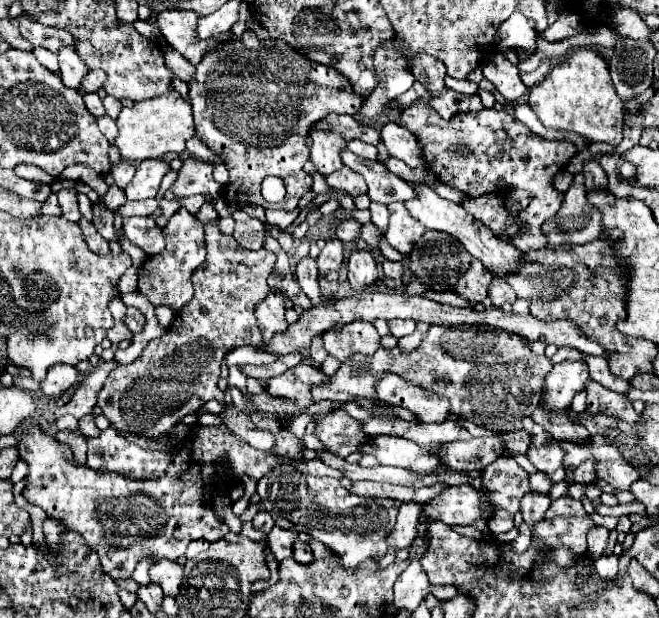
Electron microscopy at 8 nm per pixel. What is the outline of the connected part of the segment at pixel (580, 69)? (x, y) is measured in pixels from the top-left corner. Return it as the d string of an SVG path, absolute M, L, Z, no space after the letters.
M578 48L570 52L570 60L556 64L540 84L530 88L528 104L546 128L576 132L588 142L606 142L610 146L622 142L624 102L612 86L606 60L590 48Z

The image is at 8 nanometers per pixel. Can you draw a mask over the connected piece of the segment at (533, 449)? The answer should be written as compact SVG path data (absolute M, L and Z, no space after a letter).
M531 417L524 418L522 424L523 429L531 436L530 450L526 458L536 466L536 470L546 472L554 484L562 482L564 480L564 468L562 468L564 452L562 452L560 442L548 436Z

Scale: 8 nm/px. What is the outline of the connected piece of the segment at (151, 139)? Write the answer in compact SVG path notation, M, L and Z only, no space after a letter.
M176 90L166 92L166 96L148 98L136 102L132 108L122 108L118 116L120 136L116 138L122 158L132 162L142 162L146 158L162 158L168 152L180 154L186 148L186 140L194 136L192 108Z

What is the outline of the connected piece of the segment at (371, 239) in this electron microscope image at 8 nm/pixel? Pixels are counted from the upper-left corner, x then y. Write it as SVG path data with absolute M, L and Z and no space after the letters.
M368 222L362 226L362 232L360 232L360 238L362 242L368 246L368 248L378 248L380 244L380 238L382 238L382 230L374 224L374 222Z

